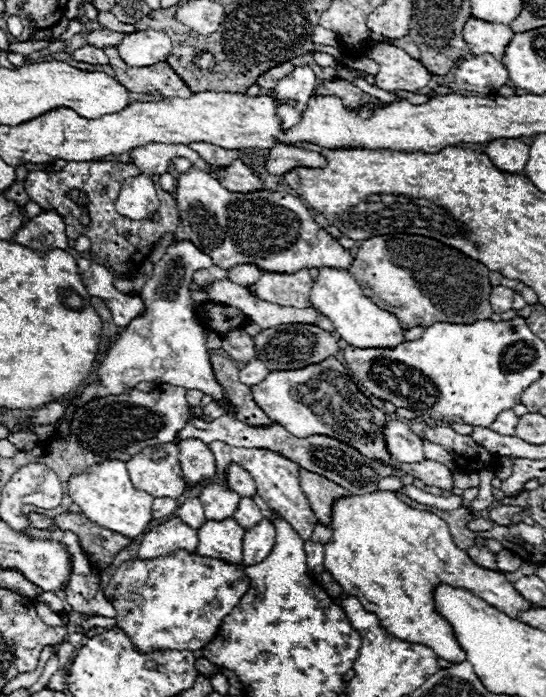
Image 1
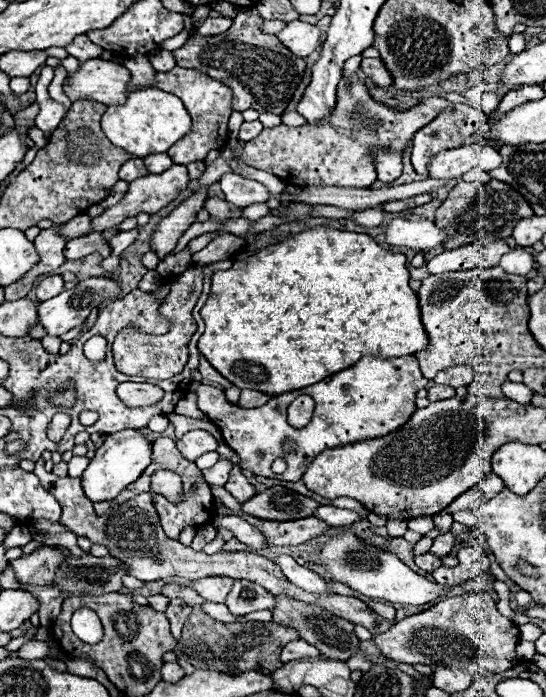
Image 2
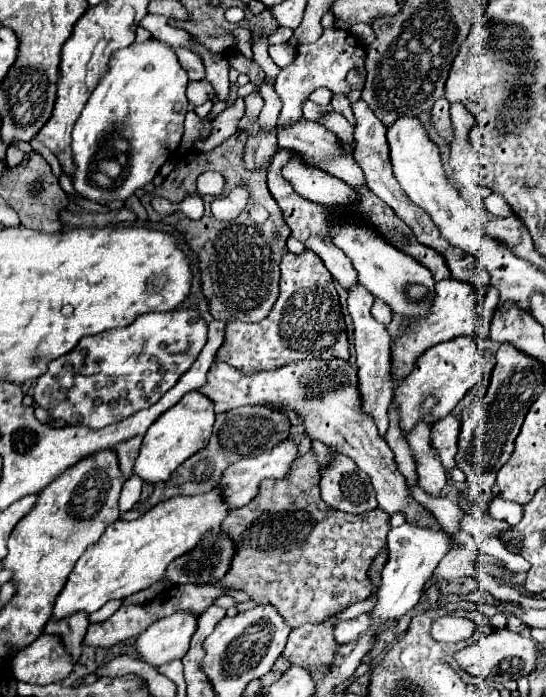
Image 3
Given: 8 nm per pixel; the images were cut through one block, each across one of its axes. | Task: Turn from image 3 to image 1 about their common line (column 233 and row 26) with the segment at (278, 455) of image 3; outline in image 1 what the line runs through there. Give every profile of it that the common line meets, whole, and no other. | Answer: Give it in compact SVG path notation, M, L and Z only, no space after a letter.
M472 18L468 24L464 24L464 40L468 42L474 56L492 54L496 60L502 60L512 36L514 32L504 24L480 22L478 18Z

